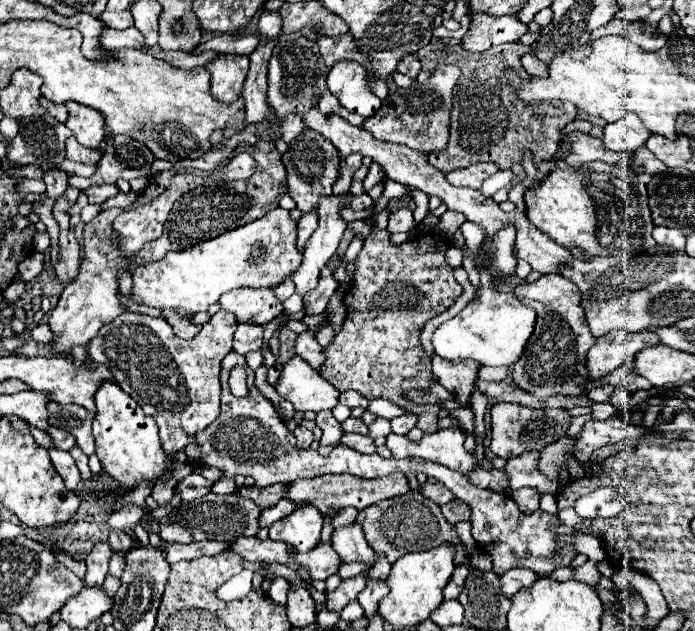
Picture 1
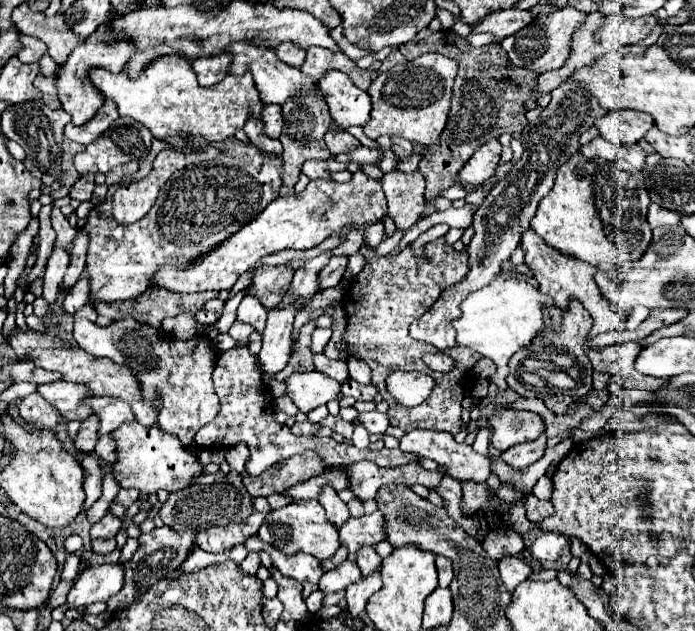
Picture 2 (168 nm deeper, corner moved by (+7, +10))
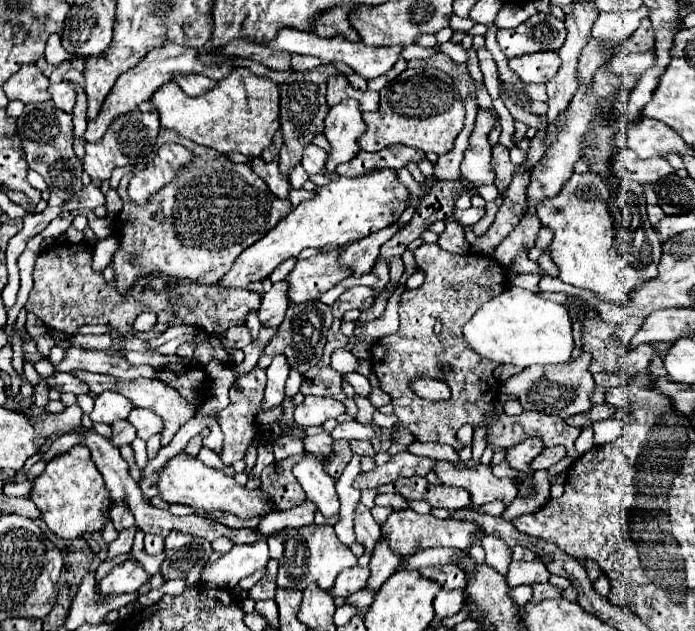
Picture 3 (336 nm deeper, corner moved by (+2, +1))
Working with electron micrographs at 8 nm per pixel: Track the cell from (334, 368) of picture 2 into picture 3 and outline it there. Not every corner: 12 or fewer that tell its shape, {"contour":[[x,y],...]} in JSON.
{"contour":[[360,373],[344,375],[358,395],[372,391],[368,379]]}

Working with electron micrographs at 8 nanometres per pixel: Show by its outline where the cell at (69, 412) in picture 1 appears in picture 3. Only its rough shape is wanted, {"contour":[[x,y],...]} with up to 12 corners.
{"contour":[[134,409],[128,421],[140,439],[164,429],[160,415],[148,409]]}

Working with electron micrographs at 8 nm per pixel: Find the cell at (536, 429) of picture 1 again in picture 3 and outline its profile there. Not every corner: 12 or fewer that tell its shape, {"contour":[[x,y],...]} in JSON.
{"contour":[[540,437],[510,447],[506,461],[512,469],[532,475],[532,459],[544,449]]}

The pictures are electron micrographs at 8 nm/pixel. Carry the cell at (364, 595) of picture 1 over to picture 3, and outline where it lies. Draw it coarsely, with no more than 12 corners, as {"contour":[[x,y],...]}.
{"contour":[[358,503],[354,531],[368,553],[380,537],[380,525],[370,509]]}

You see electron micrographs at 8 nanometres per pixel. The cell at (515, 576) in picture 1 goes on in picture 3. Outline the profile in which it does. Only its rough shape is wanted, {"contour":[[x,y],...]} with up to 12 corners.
{"contour":[[540,559],[512,561],[508,587],[548,581],[550,573]]}

